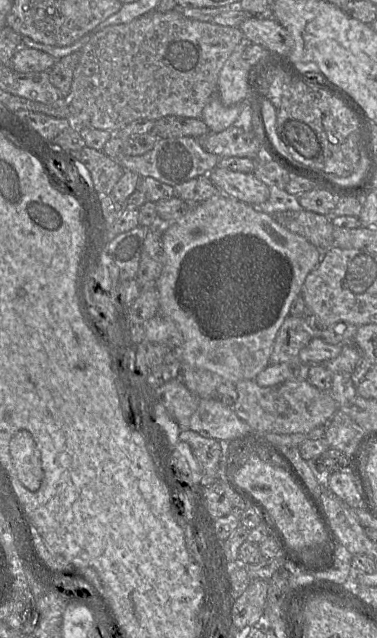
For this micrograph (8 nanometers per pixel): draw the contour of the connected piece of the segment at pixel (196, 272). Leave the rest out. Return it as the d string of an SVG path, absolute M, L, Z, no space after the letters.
M218 193L217 195L198 203L183 217L162 226L163 269L156 280L159 292L159 314L173 321L183 336L180 348L182 363L190 367L205 369L218 374L223 380L237 383L240 380L254 380L255 377L270 364L270 356L276 335L286 317L290 314L290 306L301 294L307 275L320 263L322 252L305 237L291 232L275 221L256 206Z

